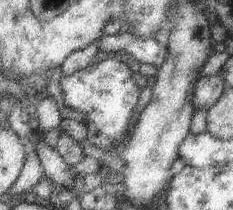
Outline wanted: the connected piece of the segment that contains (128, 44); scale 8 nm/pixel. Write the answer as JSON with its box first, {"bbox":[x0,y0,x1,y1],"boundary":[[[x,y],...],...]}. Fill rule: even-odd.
{"bbox":[100,30,169,70],"boundary":[[[133,30],[103,36],[100,39],[100,49],[102,56],[115,56],[115,52],[119,51],[130,53],[149,70],[161,67],[169,51],[166,46]]]}

